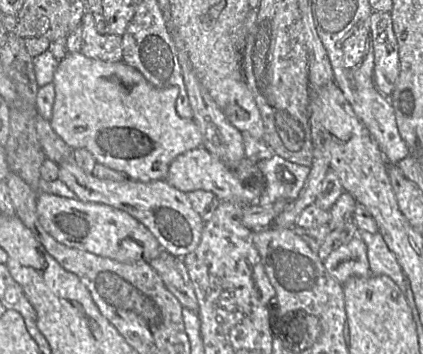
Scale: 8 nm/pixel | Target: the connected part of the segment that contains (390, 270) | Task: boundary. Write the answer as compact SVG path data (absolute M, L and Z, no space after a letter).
M358 231L357 237L367 246L367 257L372 274L390 277L405 293L405 280L402 269L382 235L379 232Z

